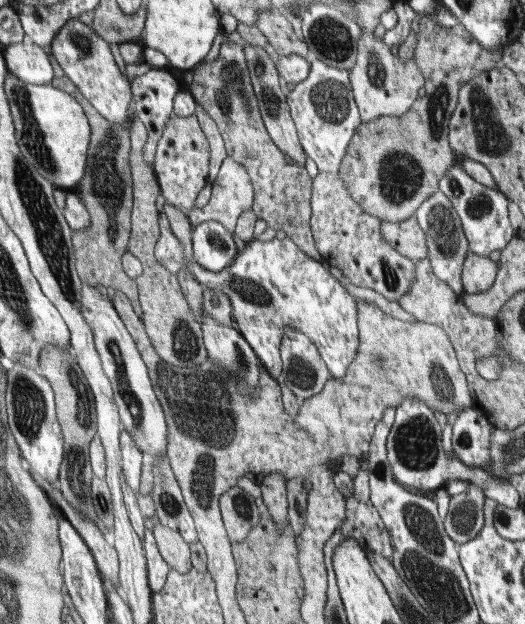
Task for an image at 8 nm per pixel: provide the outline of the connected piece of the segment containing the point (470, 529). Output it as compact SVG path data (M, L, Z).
M467 480L468 490L449 498L448 513L443 517L443 526L450 539L457 545L470 541L484 525L483 503L486 494L476 483Z

